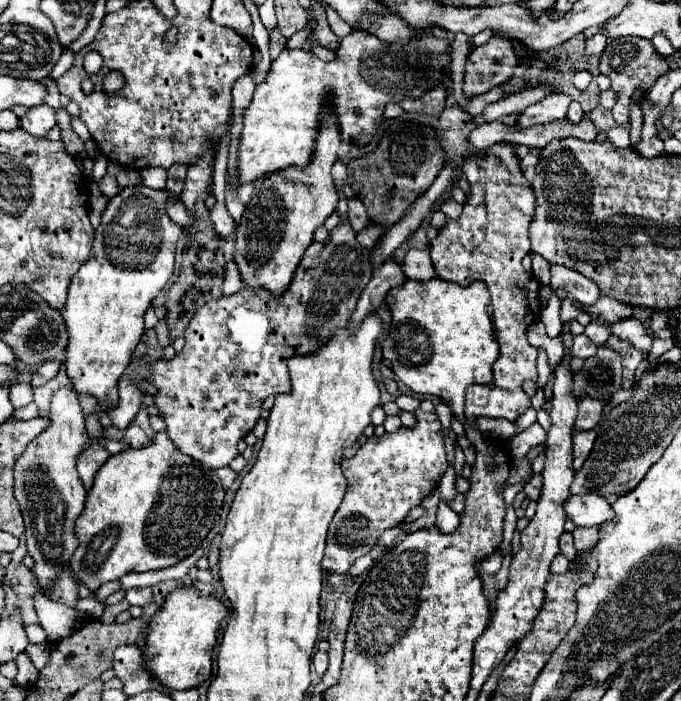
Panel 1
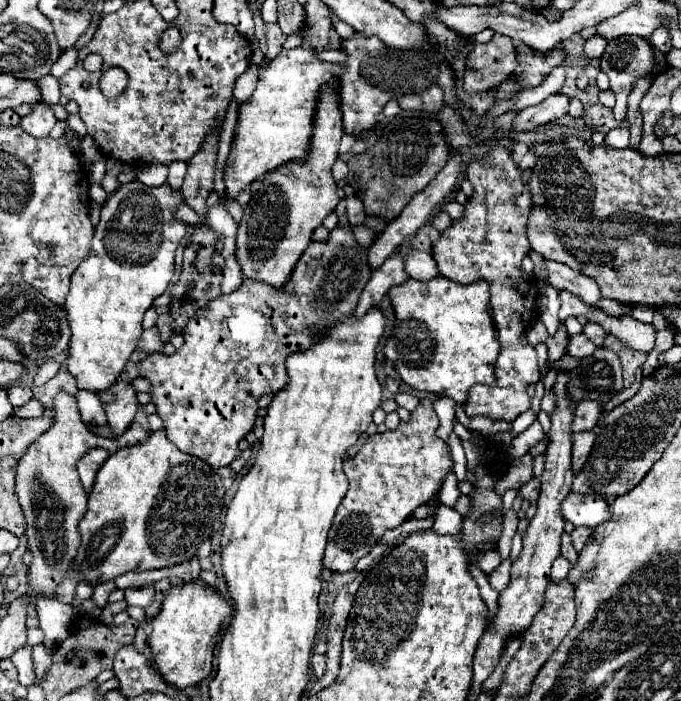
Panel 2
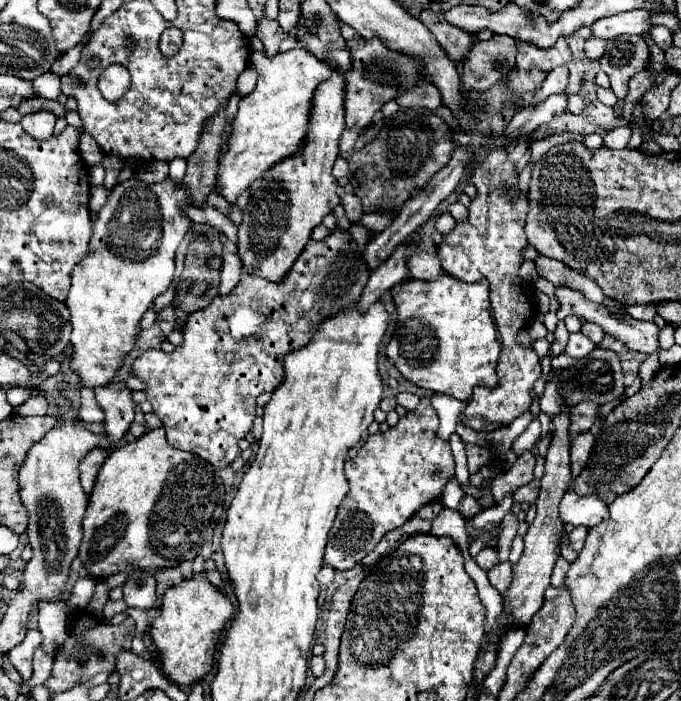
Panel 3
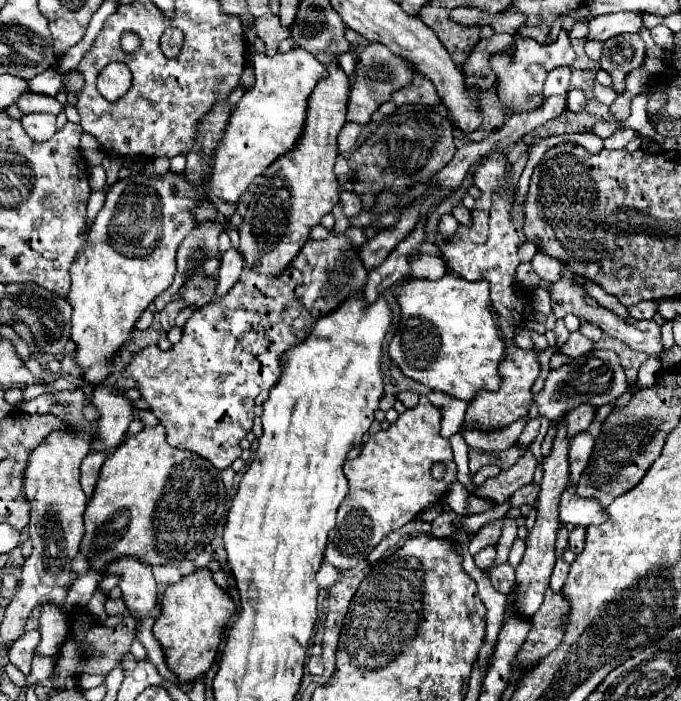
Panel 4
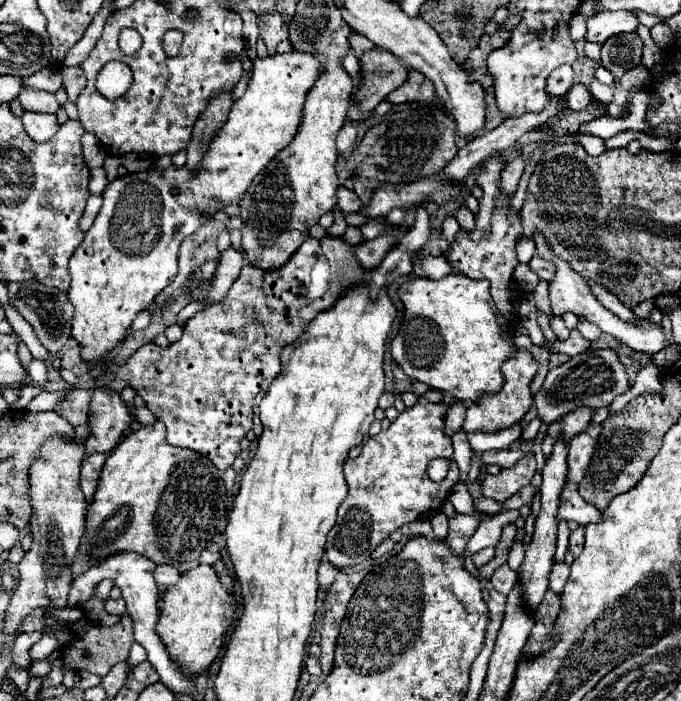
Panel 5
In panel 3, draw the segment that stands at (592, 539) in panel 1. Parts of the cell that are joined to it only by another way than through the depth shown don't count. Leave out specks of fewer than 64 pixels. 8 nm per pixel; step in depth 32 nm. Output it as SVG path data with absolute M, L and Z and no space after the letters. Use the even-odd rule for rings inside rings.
M576 526L570 534L568 534L568 540L570 540L570 548L580 552L584 548L584 540L586 540L586 534L588 534L588 528L586 526Z

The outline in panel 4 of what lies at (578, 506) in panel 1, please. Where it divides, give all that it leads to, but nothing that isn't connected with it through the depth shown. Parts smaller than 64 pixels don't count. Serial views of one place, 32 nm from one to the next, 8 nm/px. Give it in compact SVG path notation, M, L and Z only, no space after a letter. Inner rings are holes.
M570 484L560 500L560 520L562 522L572 522L576 526L590 526L590 524L600 524L606 520L604 508L588 498L582 498L576 494L576 486Z

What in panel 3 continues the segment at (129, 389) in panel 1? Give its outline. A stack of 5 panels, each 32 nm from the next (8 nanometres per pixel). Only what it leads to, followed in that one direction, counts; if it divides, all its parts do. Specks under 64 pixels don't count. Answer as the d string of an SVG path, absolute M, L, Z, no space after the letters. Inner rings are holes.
M108 384L96 388L94 394L98 406L104 412L104 436L110 444L118 444L134 420L136 404L130 396L130 390L124 384Z

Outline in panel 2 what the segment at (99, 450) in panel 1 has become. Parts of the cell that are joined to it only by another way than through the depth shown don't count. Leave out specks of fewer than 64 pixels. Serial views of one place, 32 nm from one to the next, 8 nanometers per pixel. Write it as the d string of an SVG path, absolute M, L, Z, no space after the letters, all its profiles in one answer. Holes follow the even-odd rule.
M92 448L92 450L88 450L88 452L80 458L80 462L78 462L78 472L80 472L80 480L82 480L82 486L84 486L86 492L92 490L94 478L96 478L100 466L104 464L104 460L106 460L108 456L110 456L108 450L104 450L104 448Z

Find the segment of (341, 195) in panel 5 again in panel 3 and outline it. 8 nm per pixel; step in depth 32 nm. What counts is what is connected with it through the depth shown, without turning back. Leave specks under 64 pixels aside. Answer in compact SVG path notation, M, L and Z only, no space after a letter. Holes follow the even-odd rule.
M344 194L342 196L342 206L346 210L346 216L350 218L350 222L356 222L362 216L362 204L360 198L354 194Z

